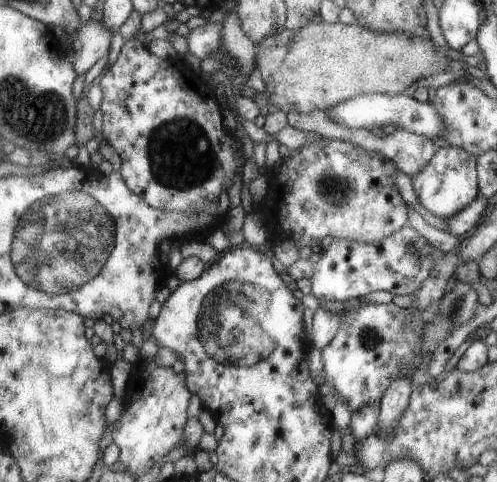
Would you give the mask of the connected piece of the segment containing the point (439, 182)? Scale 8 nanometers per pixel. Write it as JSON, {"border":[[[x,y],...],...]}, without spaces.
{"border":[[[441,144],[433,157],[411,176],[419,203],[435,217],[447,217],[474,201],[478,195],[477,158],[462,149]]]}

